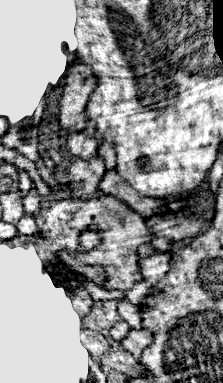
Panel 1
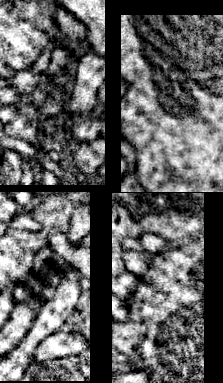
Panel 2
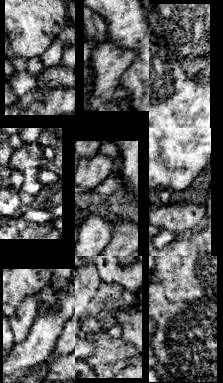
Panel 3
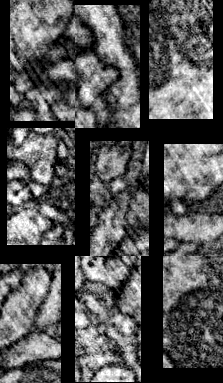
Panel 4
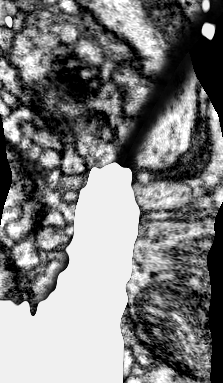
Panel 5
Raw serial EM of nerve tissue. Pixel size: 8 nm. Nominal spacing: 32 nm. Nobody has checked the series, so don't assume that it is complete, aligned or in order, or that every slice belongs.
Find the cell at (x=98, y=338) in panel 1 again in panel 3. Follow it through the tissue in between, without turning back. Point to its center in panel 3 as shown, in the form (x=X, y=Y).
(x=72, y=366)

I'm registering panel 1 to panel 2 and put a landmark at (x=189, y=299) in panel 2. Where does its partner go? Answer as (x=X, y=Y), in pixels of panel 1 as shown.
(x=197, y=304)

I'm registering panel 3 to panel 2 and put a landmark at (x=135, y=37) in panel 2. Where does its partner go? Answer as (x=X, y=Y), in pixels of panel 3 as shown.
(x=136, y=4)

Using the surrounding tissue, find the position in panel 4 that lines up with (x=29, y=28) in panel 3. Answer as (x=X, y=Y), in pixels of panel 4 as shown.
(x=31, y=32)

